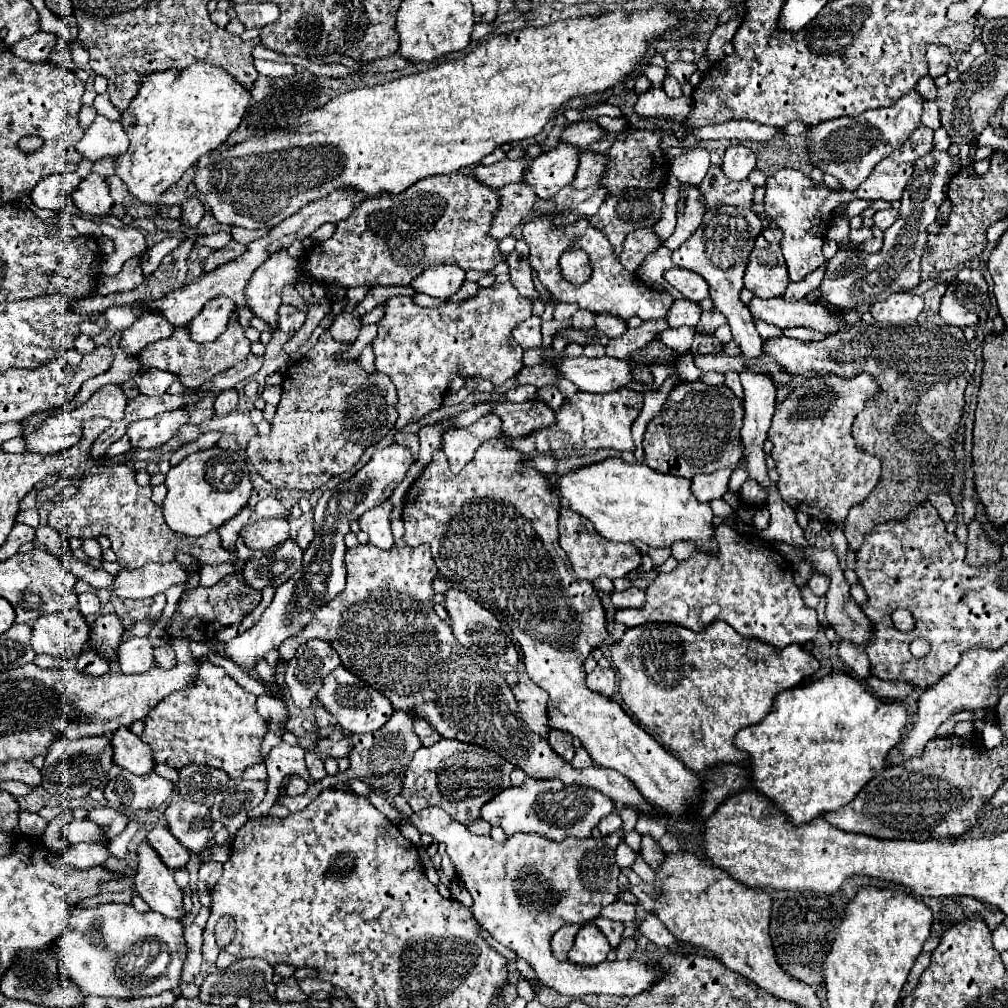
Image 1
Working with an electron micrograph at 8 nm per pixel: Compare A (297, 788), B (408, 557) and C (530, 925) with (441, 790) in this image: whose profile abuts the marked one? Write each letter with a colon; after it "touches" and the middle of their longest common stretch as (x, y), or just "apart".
A: apart
B: touches (481, 746)
C: touches (444, 811)

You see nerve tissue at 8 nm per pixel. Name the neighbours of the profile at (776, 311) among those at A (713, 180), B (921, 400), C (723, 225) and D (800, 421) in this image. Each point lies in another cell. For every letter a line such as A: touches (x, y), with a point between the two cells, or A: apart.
A: apart
B: touches (837, 331)
C: touches (749, 312)
D: apart

